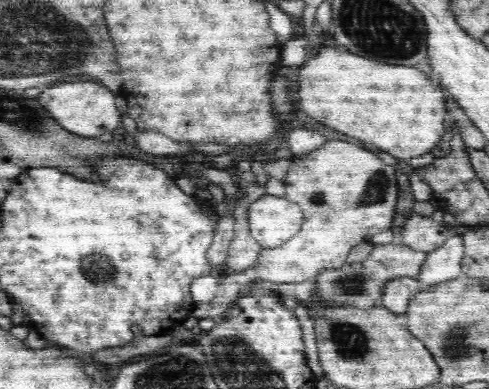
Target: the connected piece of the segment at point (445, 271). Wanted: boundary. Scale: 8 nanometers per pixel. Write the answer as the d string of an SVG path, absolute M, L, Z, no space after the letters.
M450 233L442 247L434 249L427 255L419 275L416 276L424 288L462 275L462 237L463 235Z

